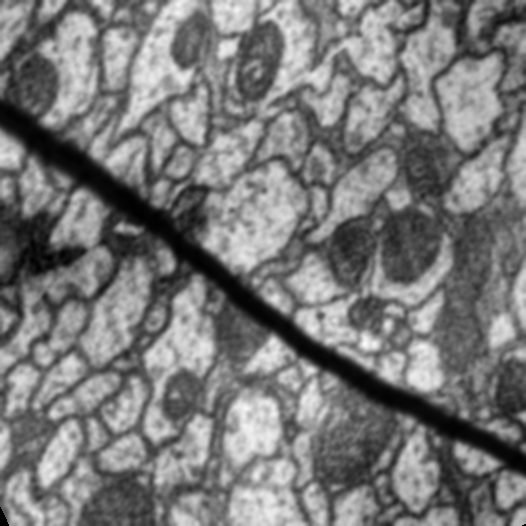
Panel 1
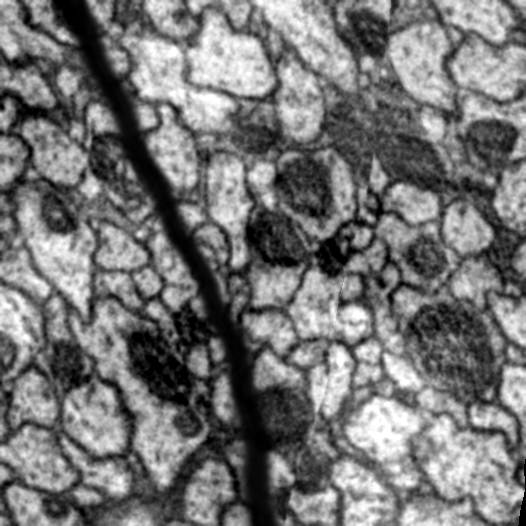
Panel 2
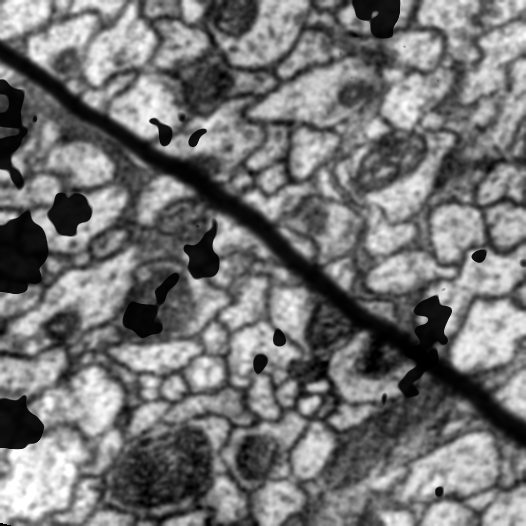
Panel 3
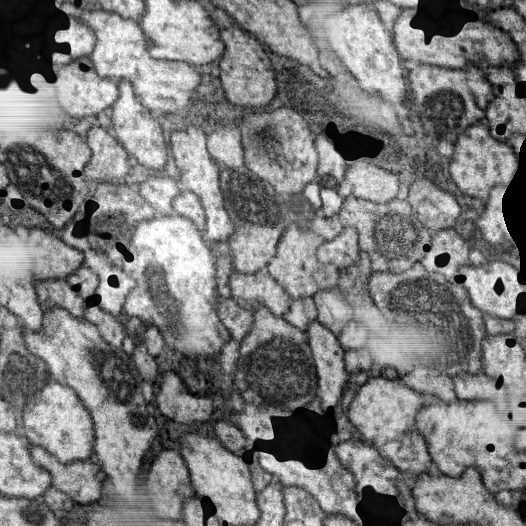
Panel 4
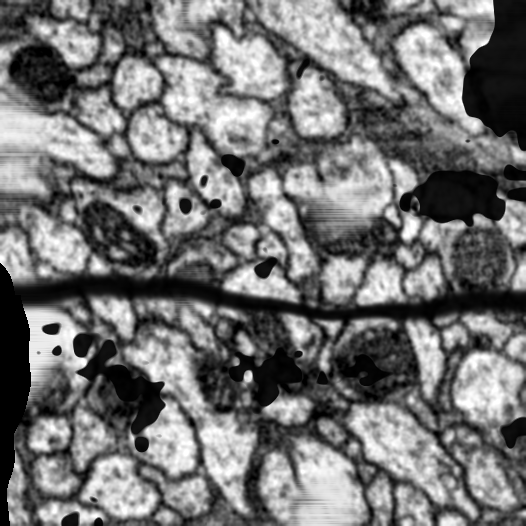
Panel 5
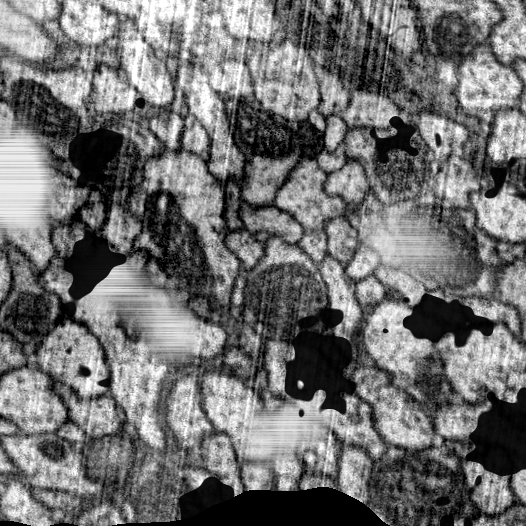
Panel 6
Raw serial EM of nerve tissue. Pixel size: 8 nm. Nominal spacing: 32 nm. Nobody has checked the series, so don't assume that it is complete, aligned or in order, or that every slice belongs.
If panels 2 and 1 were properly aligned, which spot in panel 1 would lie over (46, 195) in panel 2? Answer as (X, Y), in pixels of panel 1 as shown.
(196, 22)

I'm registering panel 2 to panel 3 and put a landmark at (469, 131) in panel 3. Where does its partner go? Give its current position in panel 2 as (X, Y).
(84, 95)

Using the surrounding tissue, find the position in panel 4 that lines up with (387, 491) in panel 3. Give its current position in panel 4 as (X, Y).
(393, 100)

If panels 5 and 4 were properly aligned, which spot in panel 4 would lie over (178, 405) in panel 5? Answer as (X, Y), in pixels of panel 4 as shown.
(79, 396)

